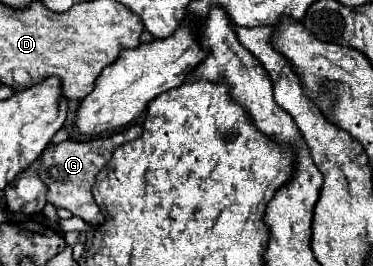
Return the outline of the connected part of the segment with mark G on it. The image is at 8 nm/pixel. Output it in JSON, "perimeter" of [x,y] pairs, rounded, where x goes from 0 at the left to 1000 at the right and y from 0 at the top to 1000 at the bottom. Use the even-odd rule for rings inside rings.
{"perimeter":[[[354,466],[343,481],[332,481],[327,496],[311,496],[300,511],[273,511],[273,519],[252,519],[252,526],[172,526],[161,541],[134,541],[113,586],[107,586],[107,669],[118,677],[118,692],[129,699],[129,759],[150,782],[177,782],[188,789],[198,812],[214,812],[225,835],[257,850],[273,842],[279,812],[263,782],[263,767],[252,759],[247,737],[247,692],[257,677],[257,654],[290,617],[306,556],[316,556],[332,534],[354,534],[365,519],[375,519],[381,504],[381,474],[375,466]]]}

